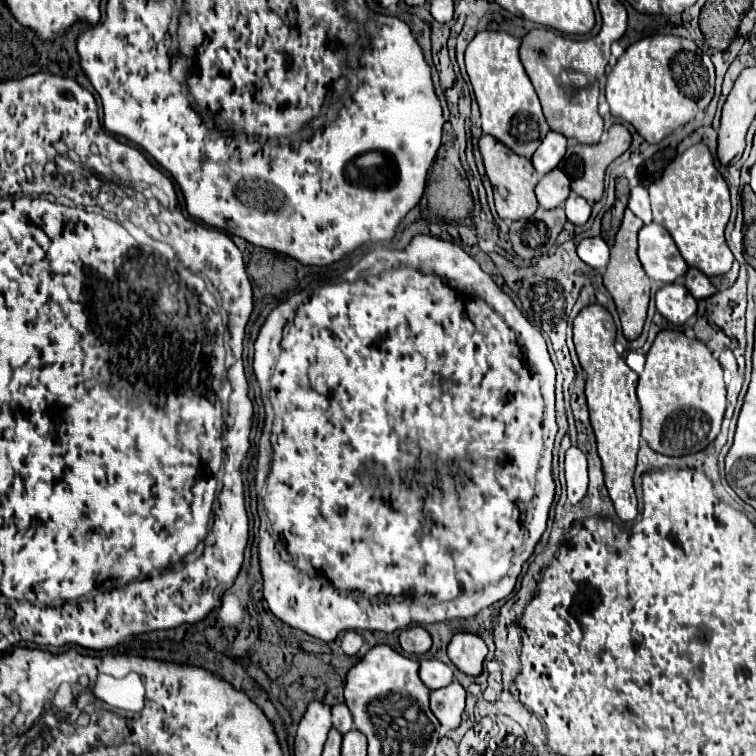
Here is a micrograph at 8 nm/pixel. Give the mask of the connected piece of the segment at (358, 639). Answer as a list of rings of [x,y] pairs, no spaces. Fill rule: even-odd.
[[[348,631],[348,633],[342,637],[342,651],[344,651],[346,655],[356,655],[356,653],[360,651],[362,643],[364,643],[364,637],[362,637],[362,635],[358,635],[356,631]]]

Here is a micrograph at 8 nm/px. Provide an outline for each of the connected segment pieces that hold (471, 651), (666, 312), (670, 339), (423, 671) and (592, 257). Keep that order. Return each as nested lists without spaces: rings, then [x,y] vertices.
[[[468,631],[456,633],[448,647],[448,657],[452,659],[452,663],[468,675],[478,675],[482,671],[482,661],[486,659],[486,653],[488,647],[484,639]]]
[[[680,283],[664,285],[656,291],[656,309],[674,325],[682,325],[696,313],[696,299]]]
[[[664,329],[656,335],[646,355],[646,365],[638,381],[638,401],[642,407],[642,437],[656,453],[674,457],[698,453],[716,439],[724,419],[726,385],[722,379],[722,367],[702,341],[690,339],[676,329]]]
[[[426,659],[420,663],[420,679],[430,689],[440,689],[454,681],[454,673],[446,663],[442,663],[438,659]]]
[[[602,237],[582,239],[578,245],[578,257],[592,269],[604,269],[608,265],[608,245]]]

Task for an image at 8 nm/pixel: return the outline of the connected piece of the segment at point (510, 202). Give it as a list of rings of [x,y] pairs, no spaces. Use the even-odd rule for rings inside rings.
[[[482,135],[478,141],[478,147],[480,147],[482,157],[484,157],[486,175],[492,183],[492,189],[494,189],[494,201],[496,201],[498,217],[500,219],[512,219],[512,221],[532,217],[536,207],[538,207],[538,201],[534,195],[534,187],[538,183],[538,173],[536,173],[532,161],[512,153],[506,145],[502,145],[492,135]]]

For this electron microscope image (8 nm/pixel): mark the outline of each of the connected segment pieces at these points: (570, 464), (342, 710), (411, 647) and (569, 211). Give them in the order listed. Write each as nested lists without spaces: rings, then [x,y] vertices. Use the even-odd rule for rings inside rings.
[[[570,447],[564,457],[564,475],[566,475],[566,491],[568,501],[576,505],[588,487],[588,473],[586,473],[586,457],[578,447]]]
[[[338,703],[332,707],[332,723],[340,733],[346,733],[352,729],[352,713],[346,703]]]
[[[414,625],[400,631],[400,645],[406,653],[426,653],[432,647],[432,637],[424,627]]]
[[[572,193],[568,197],[568,201],[566,201],[566,217],[568,217],[570,223],[584,225],[588,221],[588,217],[590,217],[590,211],[592,211],[592,207],[584,197],[580,197],[576,193]]]

